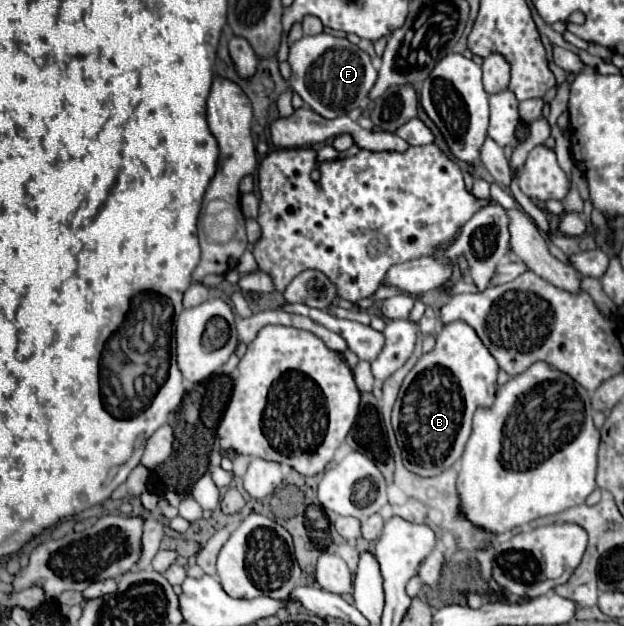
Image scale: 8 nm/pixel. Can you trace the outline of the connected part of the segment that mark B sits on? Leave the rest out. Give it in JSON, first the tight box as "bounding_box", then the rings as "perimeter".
{"bounding_box":[393,321,499,477],"perimeter":[[[463,321],[443,325],[441,333],[437,335],[435,349],[431,353],[425,353],[419,359],[419,363],[409,371],[409,375],[401,385],[397,403],[393,407],[393,431],[397,437],[397,445],[401,449],[405,469],[409,469],[419,477],[435,477],[447,471],[463,455],[475,411],[479,407],[491,407],[495,403],[497,371],[499,371],[497,361],[485,349],[477,333],[469,329],[469,325],[465,325]]]}

